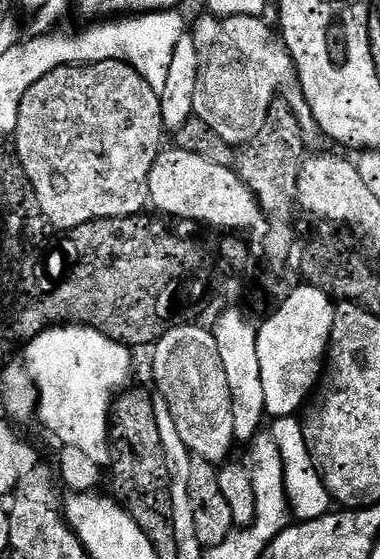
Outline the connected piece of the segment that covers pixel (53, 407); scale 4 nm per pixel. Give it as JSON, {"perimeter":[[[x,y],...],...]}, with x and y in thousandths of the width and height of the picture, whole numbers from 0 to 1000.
{"perimeter":[[[142,581],[137,589],[116,589],[105,599],[84,605],[74,612],[76,617],[66,624],[66,639],[61,637],[63,651],[71,655],[76,667],[87,674],[87,683],[97,687],[97,728],[103,733],[103,753],[111,753],[145,780],[161,787],[163,798],[184,796],[187,800],[208,800],[208,807],[224,809],[229,816],[247,828],[261,834],[276,835],[289,830],[292,825],[292,791],[287,785],[287,755],[292,751],[292,733],[297,719],[308,716],[311,708],[342,694],[345,682],[339,673],[350,667],[350,639],[345,633],[342,619],[316,617],[303,614],[292,606],[282,606],[282,599],[271,599],[261,592],[247,589],[232,589],[224,581]]]}

